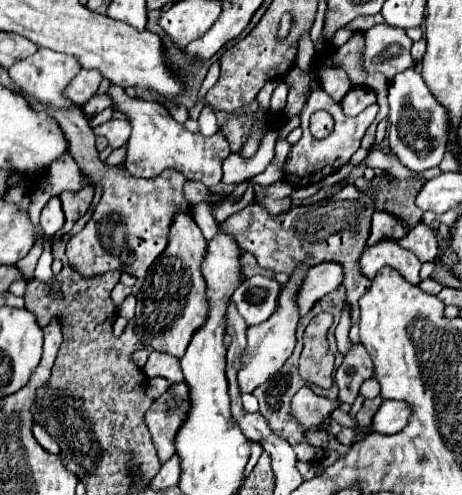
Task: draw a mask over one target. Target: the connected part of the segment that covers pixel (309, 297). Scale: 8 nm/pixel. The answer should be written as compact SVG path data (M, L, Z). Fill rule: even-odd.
M321 262L313 266L307 272L307 278L303 280L303 286L299 290L299 314L307 314L317 300L321 300L325 294L337 290L341 286L343 270L337 266L337 262Z

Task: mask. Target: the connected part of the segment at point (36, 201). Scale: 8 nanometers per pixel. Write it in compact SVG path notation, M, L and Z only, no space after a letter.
M71 156L59 158L59 162L55 162L51 166L51 170L47 170L47 174L39 182L39 186L33 190L31 208L29 208L29 220L33 222L37 236L45 238L41 224L39 224L39 214L43 210L43 206L47 204L47 200L51 196L61 194L63 190L79 190L81 184L87 184L87 180Z

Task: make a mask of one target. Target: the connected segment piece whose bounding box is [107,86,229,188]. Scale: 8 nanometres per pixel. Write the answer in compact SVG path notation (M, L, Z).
M111 86L107 92L113 98L113 106L127 114L127 120L133 126L129 138L129 150L125 158L125 168L137 178L153 178L167 168L181 172L187 180L199 180L207 188L213 188L221 182L221 164L229 156L229 142L221 132L205 138L201 134L189 132L183 124L175 122L169 110L159 102L147 102L139 98L125 96L125 90Z

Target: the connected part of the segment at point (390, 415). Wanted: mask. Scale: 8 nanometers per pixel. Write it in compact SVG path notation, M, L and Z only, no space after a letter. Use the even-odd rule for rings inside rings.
M385 400L373 418L373 428L379 434L401 432L409 422L411 406L401 400Z

